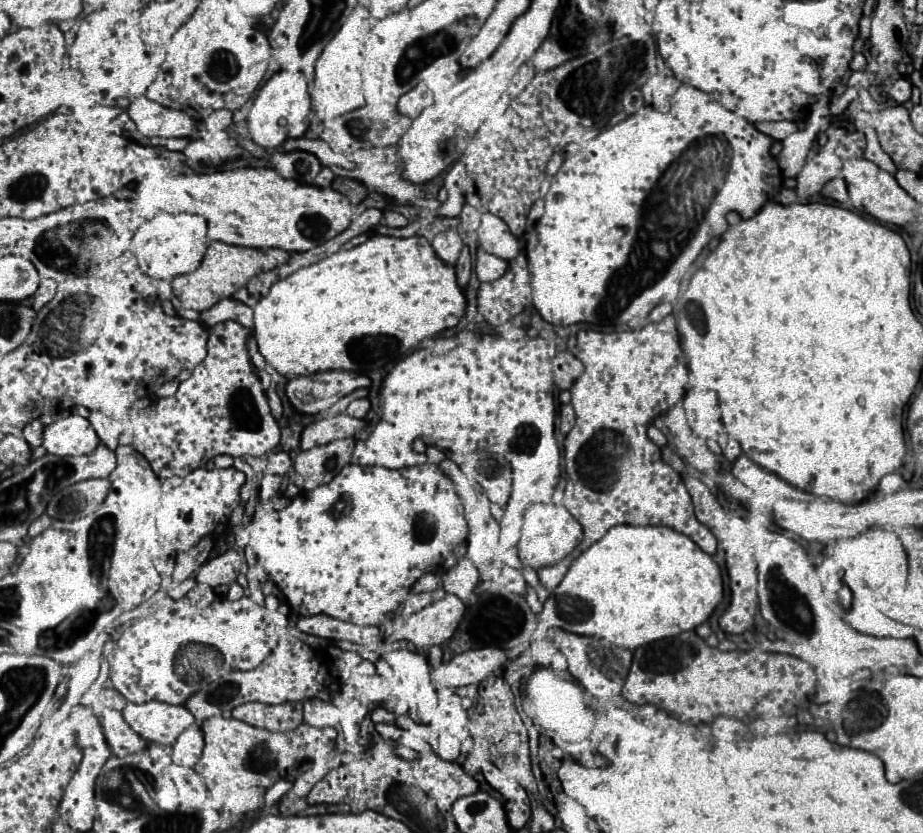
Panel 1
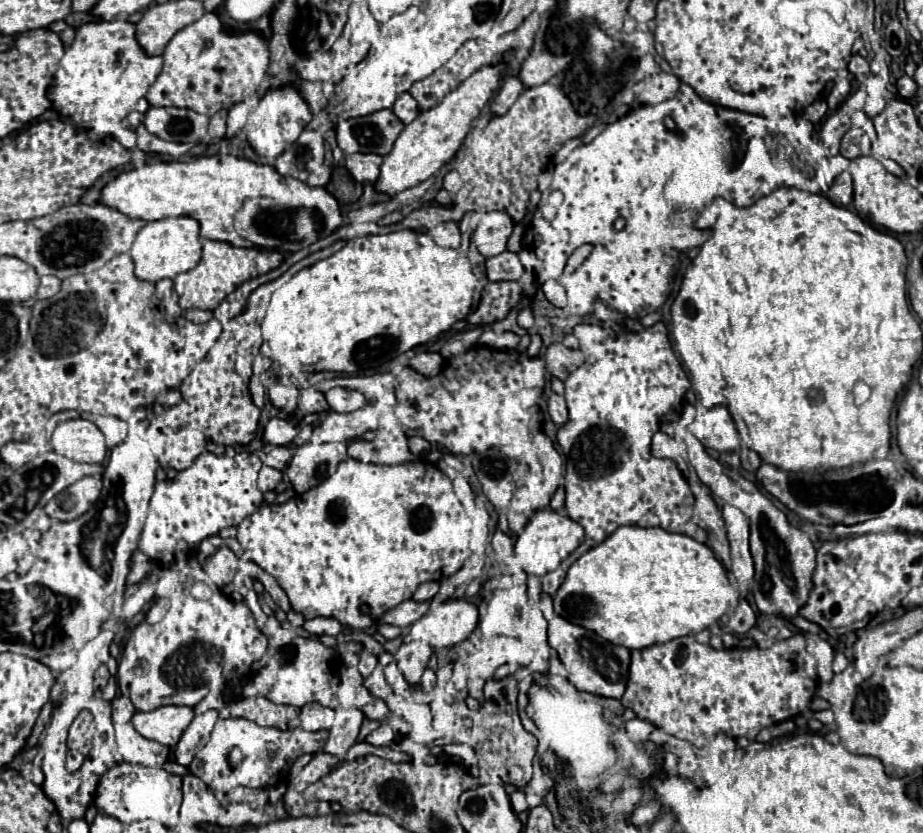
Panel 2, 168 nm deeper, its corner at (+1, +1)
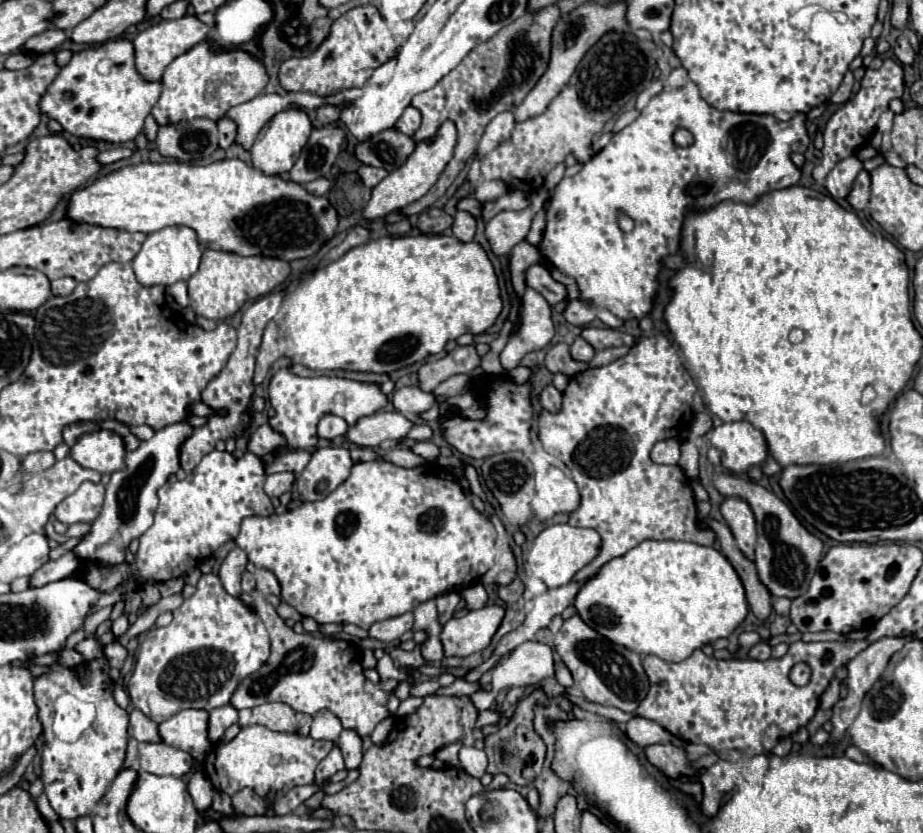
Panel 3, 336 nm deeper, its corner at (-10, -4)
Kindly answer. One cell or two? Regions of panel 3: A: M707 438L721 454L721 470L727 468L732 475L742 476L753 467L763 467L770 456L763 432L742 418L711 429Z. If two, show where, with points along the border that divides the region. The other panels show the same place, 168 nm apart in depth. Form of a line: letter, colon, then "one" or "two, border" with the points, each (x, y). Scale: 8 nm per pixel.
A: one

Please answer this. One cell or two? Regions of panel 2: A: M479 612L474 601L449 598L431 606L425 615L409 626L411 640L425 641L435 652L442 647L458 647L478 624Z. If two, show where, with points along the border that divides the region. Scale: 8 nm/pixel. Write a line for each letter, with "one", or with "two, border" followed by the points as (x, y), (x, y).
A: one

